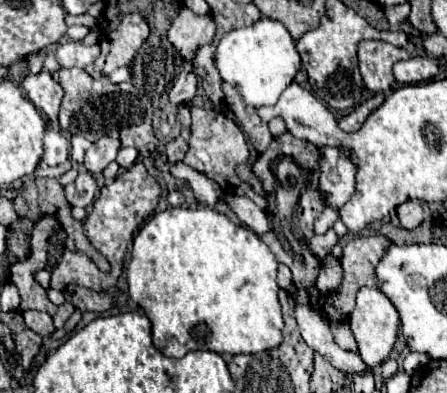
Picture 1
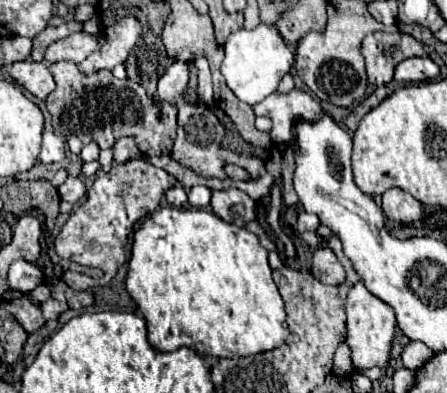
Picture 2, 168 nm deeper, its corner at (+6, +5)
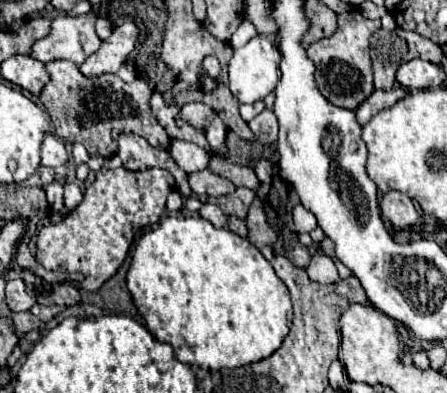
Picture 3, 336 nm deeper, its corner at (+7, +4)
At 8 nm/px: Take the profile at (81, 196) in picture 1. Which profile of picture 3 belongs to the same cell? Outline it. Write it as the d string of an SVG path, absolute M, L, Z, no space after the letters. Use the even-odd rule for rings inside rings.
M65 183L65 197L63 197L65 207L71 211L71 209L75 209L75 207L81 203L81 199L83 199L83 193L81 193L79 185L75 185L75 183Z

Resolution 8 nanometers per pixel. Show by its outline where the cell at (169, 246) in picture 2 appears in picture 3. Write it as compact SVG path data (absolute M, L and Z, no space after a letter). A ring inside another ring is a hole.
M167 217L145 233L137 241L127 273L127 287L151 335L173 345L177 361L211 371L267 359L281 347L293 317L289 289L259 249L227 227L217 229L201 217Z

